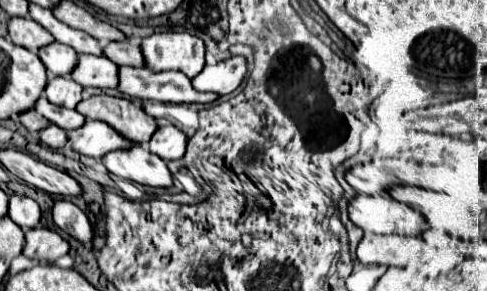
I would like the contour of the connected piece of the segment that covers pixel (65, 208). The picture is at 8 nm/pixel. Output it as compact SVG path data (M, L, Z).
M54 199L52 217L54 217L54 223L68 235L76 237L82 243L92 241L92 225L88 223L88 217L74 203L66 199Z

